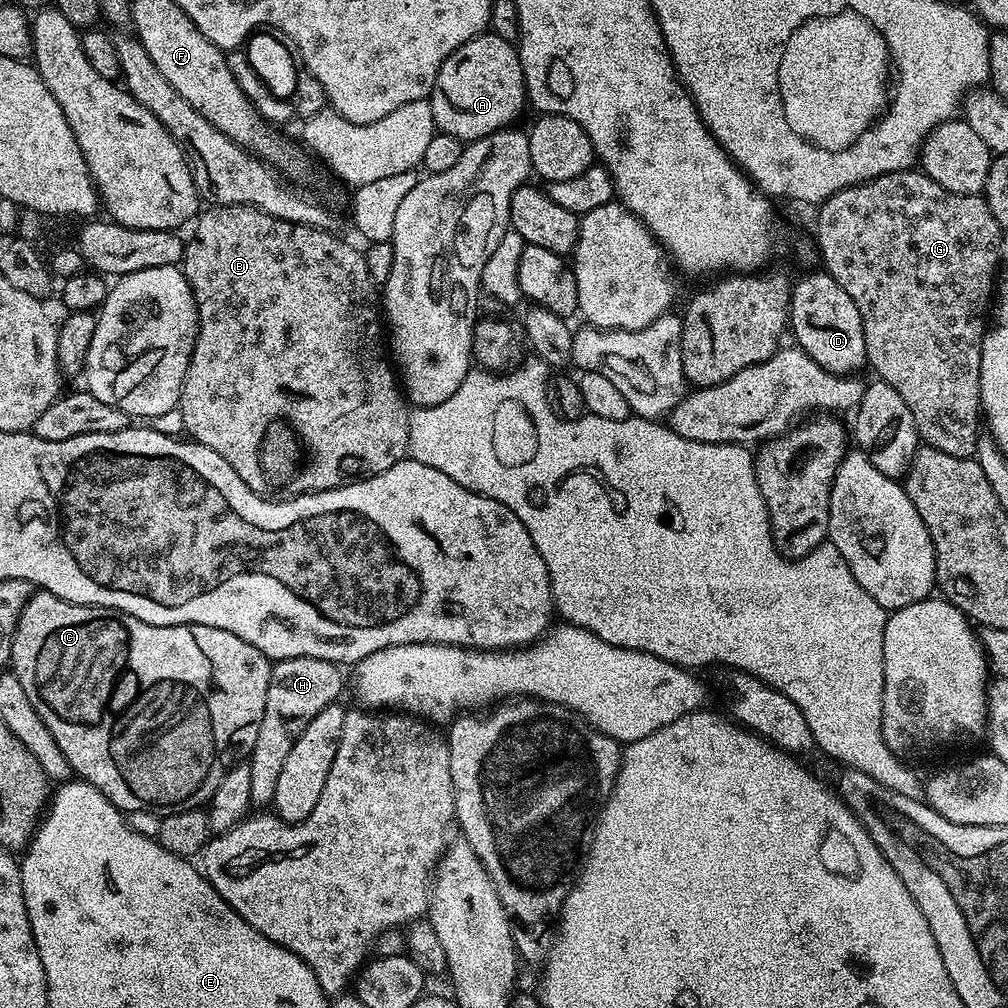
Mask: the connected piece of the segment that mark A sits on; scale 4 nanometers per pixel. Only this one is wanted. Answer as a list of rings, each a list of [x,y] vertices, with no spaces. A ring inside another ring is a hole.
[[[485,30],[470,38],[470,42],[458,46],[458,50],[454,50],[454,54],[450,54],[446,62],[442,62],[438,78],[432,87],[430,103],[437,129],[465,142],[480,140],[494,134],[499,128],[515,125],[520,111],[526,108],[524,63],[520,60],[517,45],[513,41],[498,38],[491,30]]]

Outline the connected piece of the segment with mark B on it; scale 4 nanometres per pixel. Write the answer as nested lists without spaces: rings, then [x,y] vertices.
[[[221,204],[207,210],[199,213],[194,224],[196,229],[193,230],[192,237],[187,237],[182,261],[182,271],[186,282],[190,282],[200,323],[200,329],[196,332],[196,345],[180,391],[178,407],[182,414],[184,432],[195,443],[214,450],[214,454],[222,454],[222,458],[234,466],[234,474],[238,474],[238,478],[242,478],[250,490],[262,497],[277,500],[292,500],[307,492],[325,492],[357,480],[365,480],[367,476],[377,476],[390,470],[390,466],[405,459],[408,456],[410,404],[386,355],[382,300],[378,295],[378,285],[370,278],[370,270],[366,270],[364,252],[347,244],[336,232],[323,232],[321,228],[286,222],[254,206]]]

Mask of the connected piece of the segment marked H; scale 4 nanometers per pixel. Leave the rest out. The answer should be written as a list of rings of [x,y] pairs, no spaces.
[[[286,658],[273,663],[270,674],[271,686],[266,690],[266,710],[262,714],[262,726],[258,726],[258,742],[254,742],[252,755],[247,757],[246,763],[250,770],[250,794],[253,805],[267,805],[274,794],[274,786],[278,782],[278,777],[282,774],[282,766],[286,763],[286,758],[293,748],[294,742],[318,714],[318,710],[326,710],[326,706],[337,703],[341,699],[340,691],[346,688],[346,676],[343,676],[341,665],[331,664],[329,660],[322,658]]]

